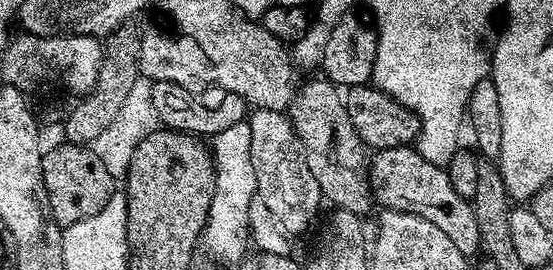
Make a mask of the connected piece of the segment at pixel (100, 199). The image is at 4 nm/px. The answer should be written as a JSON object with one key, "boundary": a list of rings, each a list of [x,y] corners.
{"boundary":[[[62,141],[59,147],[54,147],[45,152],[42,156],[42,180],[44,189],[48,189],[48,205],[52,217],[58,222],[58,226],[65,229],[71,227],[76,221],[86,219],[90,215],[95,215],[102,206],[115,194],[116,179],[108,173],[104,167],[104,162],[89,146],[79,145],[69,141]]]}

